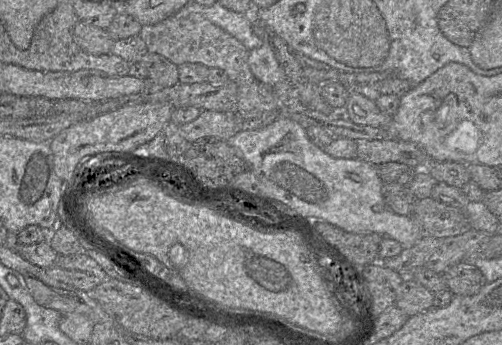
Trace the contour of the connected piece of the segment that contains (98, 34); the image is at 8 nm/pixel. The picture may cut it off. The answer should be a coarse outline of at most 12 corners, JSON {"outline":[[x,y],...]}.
{"outline":[[81,20],[73,38],[92,55],[111,53],[107,30]]}

